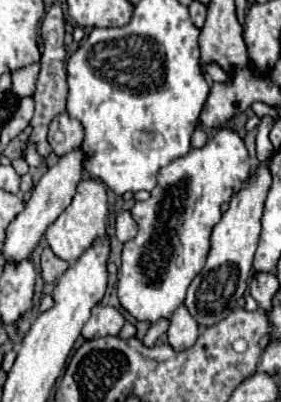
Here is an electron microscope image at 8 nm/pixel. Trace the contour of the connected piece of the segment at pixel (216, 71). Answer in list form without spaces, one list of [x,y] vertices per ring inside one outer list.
[[[206,63],[206,69],[204,69],[204,73],[212,79],[212,81],[228,81],[230,77],[228,77],[228,73],[218,65],[218,63]]]

